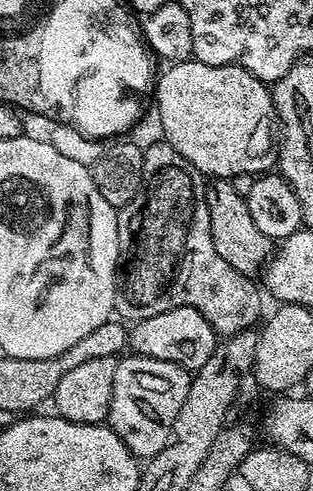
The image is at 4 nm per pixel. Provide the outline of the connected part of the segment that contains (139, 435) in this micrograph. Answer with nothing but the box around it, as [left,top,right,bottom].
[106,355,190,462]

